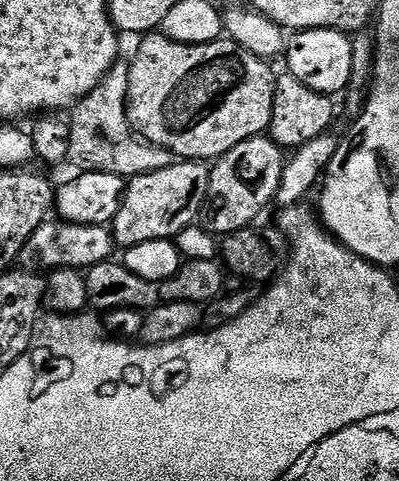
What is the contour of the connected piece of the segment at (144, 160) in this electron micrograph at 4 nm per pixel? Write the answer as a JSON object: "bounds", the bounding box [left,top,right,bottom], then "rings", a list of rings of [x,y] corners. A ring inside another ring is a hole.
{"bounds":[68,61,174,177],"rings":[[[117,61],[113,64],[108,71],[108,76],[85,99],[81,99],[75,107],[71,108],[70,115],[72,115],[72,119],[70,118],[68,159],[74,166],[78,167],[81,173],[97,171],[98,173],[114,173],[115,175],[131,177],[157,171],[173,162],[174,156],[169,151],[159,149],[140,151],[141,144],[138,142],[132,126],[128,124],[127,62]]]}

